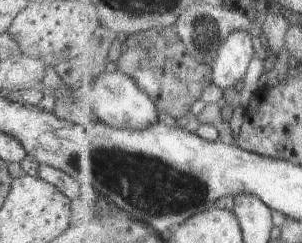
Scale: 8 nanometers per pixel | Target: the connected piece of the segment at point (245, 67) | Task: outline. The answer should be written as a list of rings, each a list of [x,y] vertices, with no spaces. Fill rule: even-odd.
[[[238,31],[227,40],[227,43],[220,51],[219,59],[213,64],[214,66],[214,82],[223,89],[234,87],[239,82],[244,81],[249,74],[251,62],[257,57],[259,49],[258,40],[248,31]]]

